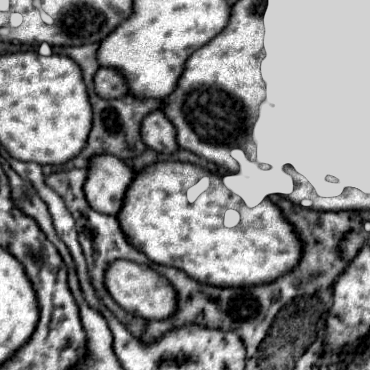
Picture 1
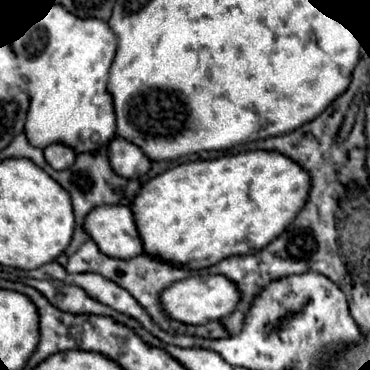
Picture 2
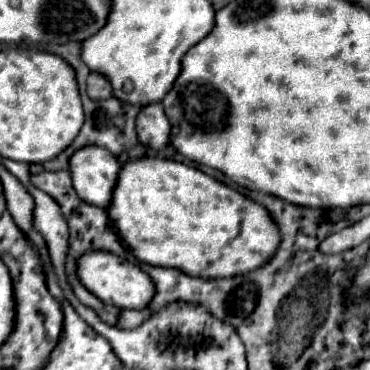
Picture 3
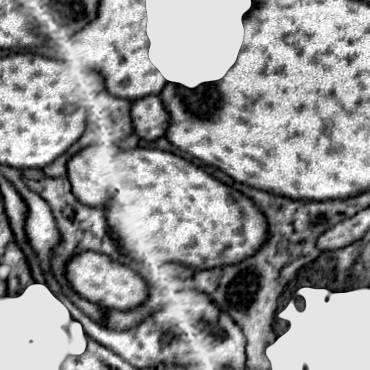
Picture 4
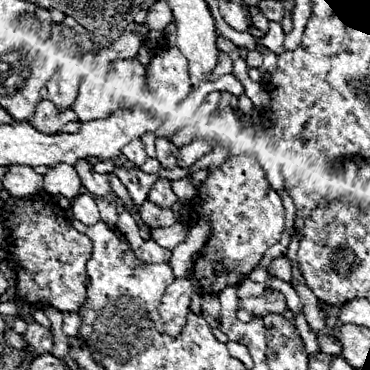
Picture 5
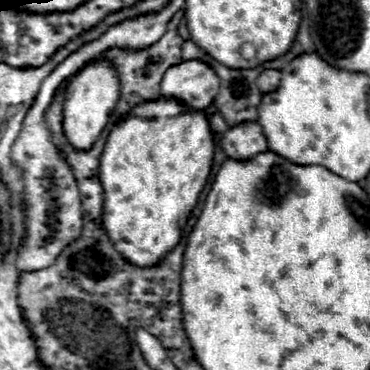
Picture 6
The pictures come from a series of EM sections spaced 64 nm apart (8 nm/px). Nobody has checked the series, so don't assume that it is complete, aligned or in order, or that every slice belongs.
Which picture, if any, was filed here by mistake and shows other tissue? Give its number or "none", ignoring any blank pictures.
5

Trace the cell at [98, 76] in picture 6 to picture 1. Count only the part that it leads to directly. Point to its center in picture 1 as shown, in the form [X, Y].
[140, 290]

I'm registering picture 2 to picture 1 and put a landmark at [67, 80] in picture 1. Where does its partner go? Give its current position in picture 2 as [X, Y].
[27, 174]

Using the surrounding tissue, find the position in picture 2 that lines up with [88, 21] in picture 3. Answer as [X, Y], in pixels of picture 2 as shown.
[8, 114]

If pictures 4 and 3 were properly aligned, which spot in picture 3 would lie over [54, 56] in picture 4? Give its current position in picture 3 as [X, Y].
[49, 51]

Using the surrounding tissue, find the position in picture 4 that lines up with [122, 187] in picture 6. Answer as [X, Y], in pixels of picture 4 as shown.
[176, 242]

